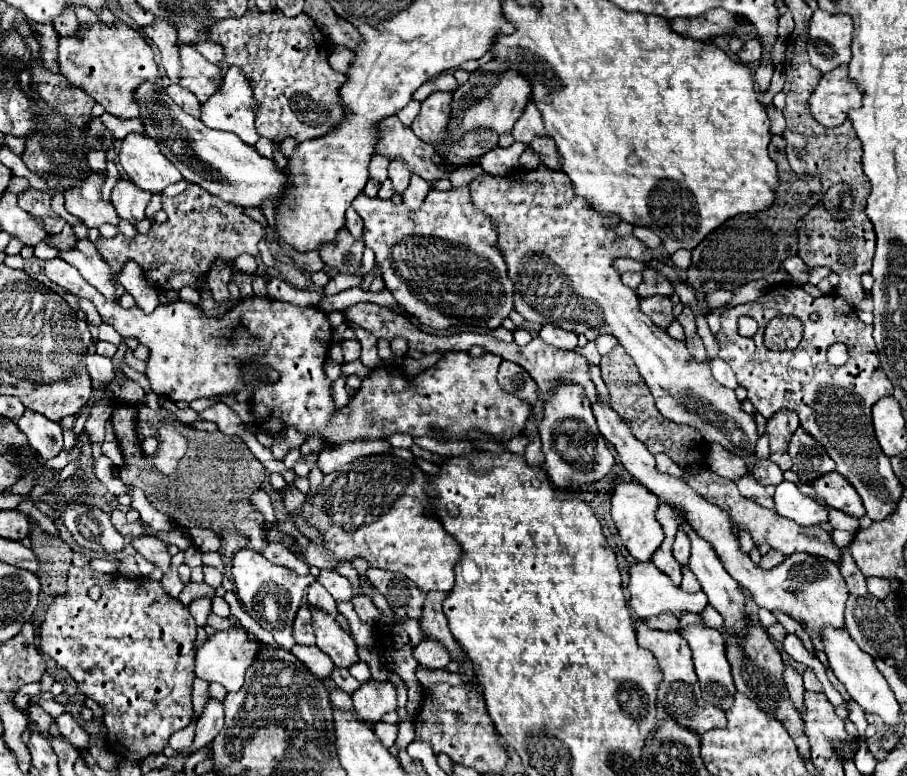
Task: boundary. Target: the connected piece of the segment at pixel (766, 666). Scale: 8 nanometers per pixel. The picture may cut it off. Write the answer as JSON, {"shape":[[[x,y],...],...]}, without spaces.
{"shape":[[[749,621],[749,633],[745,637],[727,637],[725,631],[723,631],[723,637],[727,643],[727,659],[729,659],[729,665],[733,669],[733,681],[735,681],[737,691],[745,693],[749,699],[759,703],[763,711],[773,713],[773,717],[777,717],[783,723],[783,727],[787,729],[787,733],[793,737],[801,757],[811,759],[809,741],[803,733],[803,721],[801,721],[795,705],[791,703],[789,693],[787,693],[785,683],[783,683],[785,663],[781,659],[781,653],[777,651],[777,647],[771,643],[769,635],[763,629],[759,629],[757,623]]]}

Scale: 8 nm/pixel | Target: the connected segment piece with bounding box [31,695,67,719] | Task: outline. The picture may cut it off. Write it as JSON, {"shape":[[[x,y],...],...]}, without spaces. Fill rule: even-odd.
{"shape":[[[31,697],[31,703],[33,705],[39,705],[39,707],[43,707],[53,719],[59,715],[59,713],[63,713],[63,711],[67,711],[61,703],[57,703],[57,701],[53,701],[53,699],[49,699],[49,701],[45,701],[45,699],[41,699],[41,697]]]}

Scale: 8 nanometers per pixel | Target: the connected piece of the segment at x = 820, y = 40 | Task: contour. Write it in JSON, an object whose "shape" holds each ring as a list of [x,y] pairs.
{"shape":[[[817,9],[809,21],[807,53],[821,73],[851,61],[853,21],[849,15],[825,13]]]}

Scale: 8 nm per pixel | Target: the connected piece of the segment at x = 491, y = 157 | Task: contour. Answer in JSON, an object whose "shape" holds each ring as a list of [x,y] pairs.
{"shape":[[[515,141],[509,149],[501,149],[501,147],[491,149],[489,153],[483,155],[481,169],[491,175],[515,173],[519,169],[519,157],[525,149],[529,149],[529,145],[521,141]]]}

